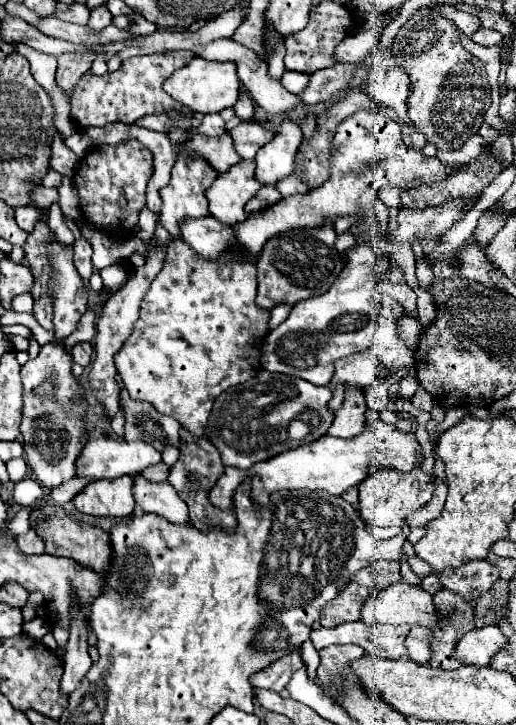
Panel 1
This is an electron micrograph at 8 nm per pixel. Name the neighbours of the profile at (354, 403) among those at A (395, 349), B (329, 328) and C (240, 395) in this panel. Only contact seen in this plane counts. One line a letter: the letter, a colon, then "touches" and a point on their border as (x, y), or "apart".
A: apart
B: apart
C: touches (331, 424)

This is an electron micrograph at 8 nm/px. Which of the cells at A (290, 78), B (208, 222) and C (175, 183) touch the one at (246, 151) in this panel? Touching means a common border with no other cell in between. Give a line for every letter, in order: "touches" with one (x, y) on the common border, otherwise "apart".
A: apart
B: apart
C: apart

